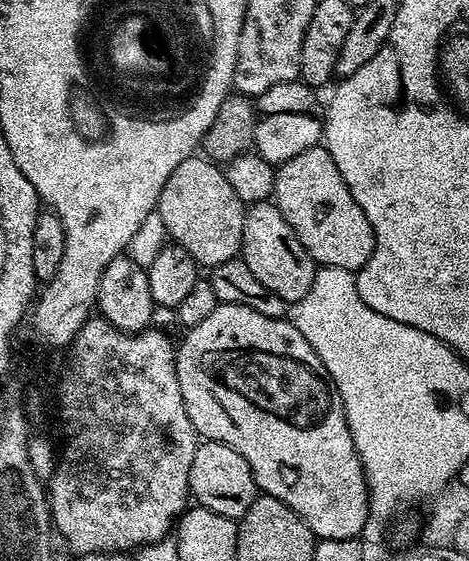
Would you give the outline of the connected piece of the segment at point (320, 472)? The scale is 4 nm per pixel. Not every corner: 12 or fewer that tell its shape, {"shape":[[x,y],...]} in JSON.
{"shape":[[218,303],[179,344],[202,441],[314,537],[352,540],[365,471],[287,318]]}

